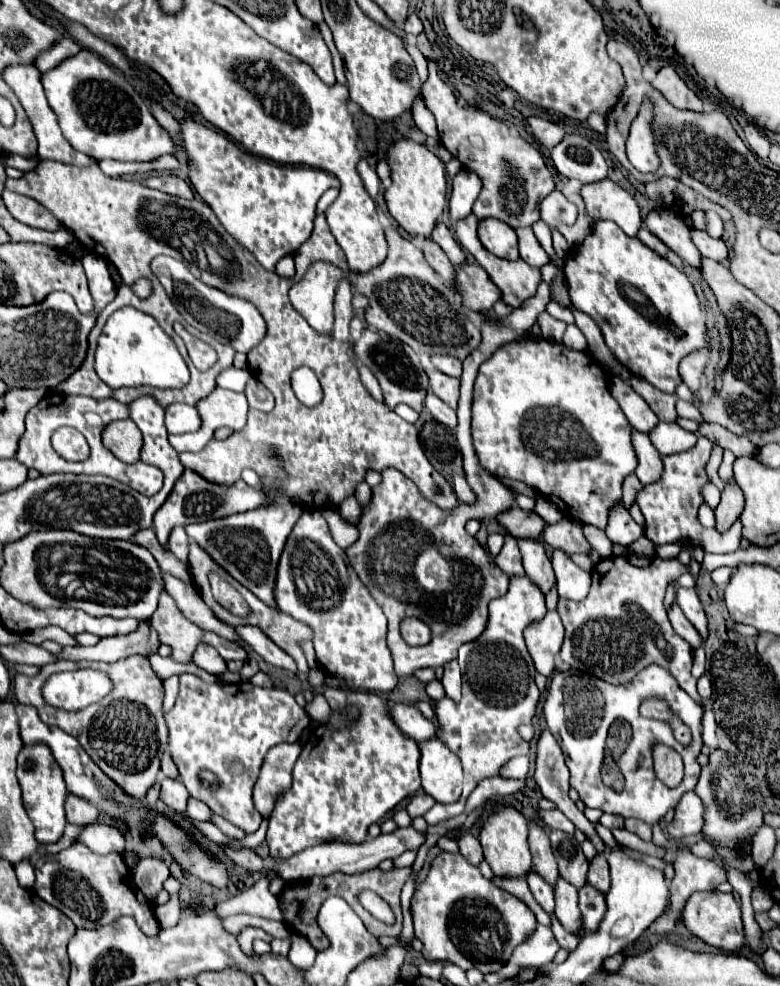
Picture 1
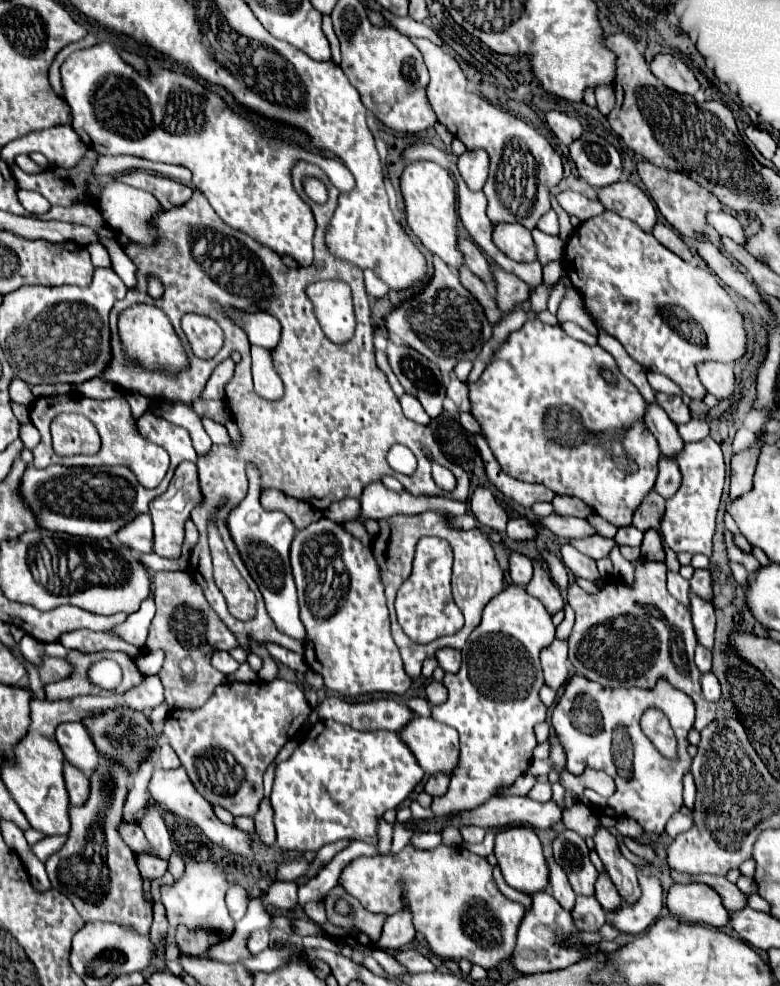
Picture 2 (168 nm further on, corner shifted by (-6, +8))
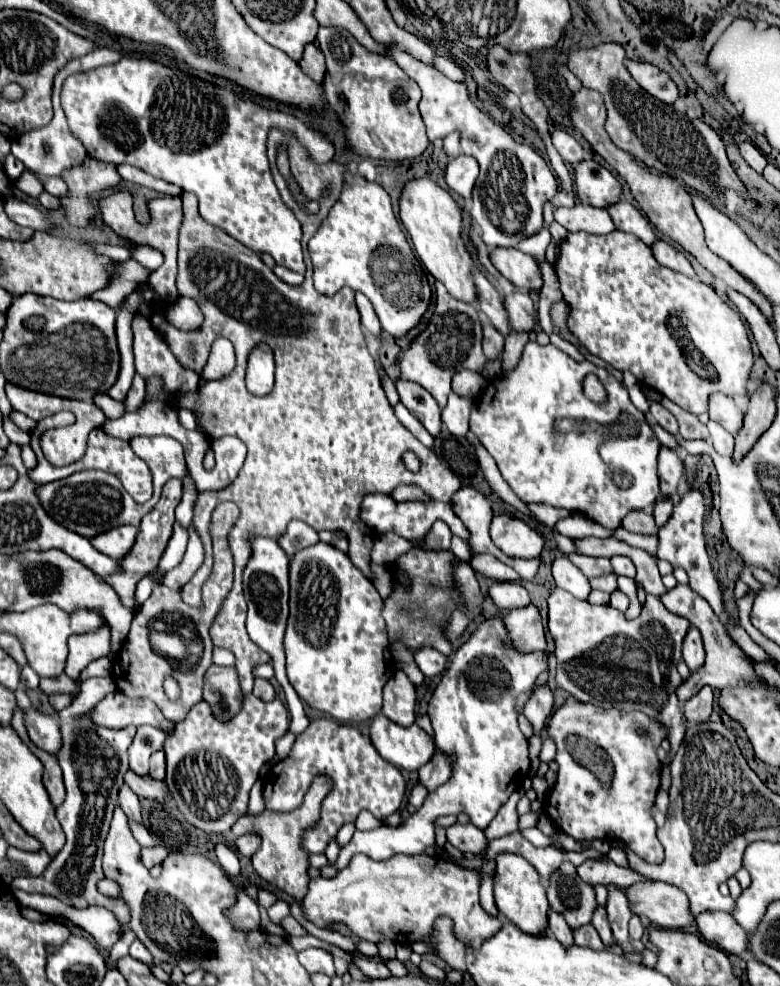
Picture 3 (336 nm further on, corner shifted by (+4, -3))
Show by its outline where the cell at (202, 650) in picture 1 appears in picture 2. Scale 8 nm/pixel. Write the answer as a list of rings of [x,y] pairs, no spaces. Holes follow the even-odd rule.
[[[213,652],[211,664],[213,664],[213,668],[217,668],[219,672],[223,672],[225,676],[233,674],[233,672],[237,670],[237,666],[239,666],[239,662],[229,656],[229,652]]]

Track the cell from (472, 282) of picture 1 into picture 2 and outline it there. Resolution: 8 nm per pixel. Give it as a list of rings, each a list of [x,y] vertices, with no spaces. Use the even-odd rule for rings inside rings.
[[[493,268],[493,282],[495,282],[495,300],[499,310],[509,312],[513,310],[517,304],[521,304],[523,300],[529,298],[529,286],[525,286],[525,282],[521,282],[517,276],[501,270],[501,268]]]

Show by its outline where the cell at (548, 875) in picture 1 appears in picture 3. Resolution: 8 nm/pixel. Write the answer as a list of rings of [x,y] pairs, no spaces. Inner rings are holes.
[[[551,911],[549,913],[549,931],[553,933],[553,937],[565,947],[569,949],[573,945],[573,931],[567,925],[567,921],[563,921],[563,917],[559,917],[559,913]]]

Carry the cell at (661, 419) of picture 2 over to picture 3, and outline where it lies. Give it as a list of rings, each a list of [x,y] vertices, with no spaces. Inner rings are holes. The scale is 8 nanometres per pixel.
[[[661,447],[659,451],[659,481],[661,481],[661,497],[677,495],[679,483],[685,477],[685,467],[677,451]]]

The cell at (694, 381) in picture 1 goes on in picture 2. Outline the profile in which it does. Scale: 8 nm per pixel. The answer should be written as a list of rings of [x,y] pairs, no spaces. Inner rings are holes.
[[[699,362],[697,374],[701,384],[711,392],[717,400],[729,400],[735,394],[735,376],[731,364],[723,362]]]

